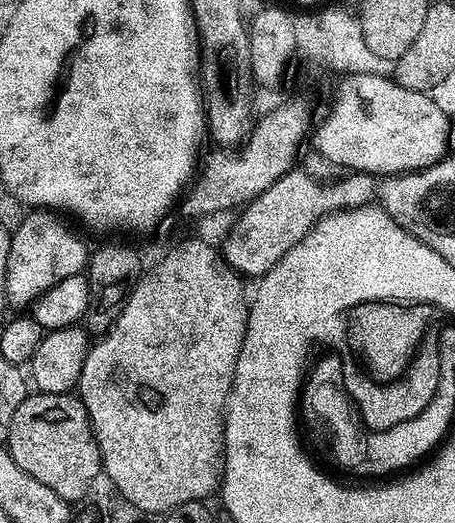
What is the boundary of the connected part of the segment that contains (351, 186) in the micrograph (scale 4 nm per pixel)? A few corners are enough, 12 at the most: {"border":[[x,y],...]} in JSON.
{"border":[[302,169],[238,212],[221,243],[263,276],[324,215],[372,200],[362,173],[322,187]]}

